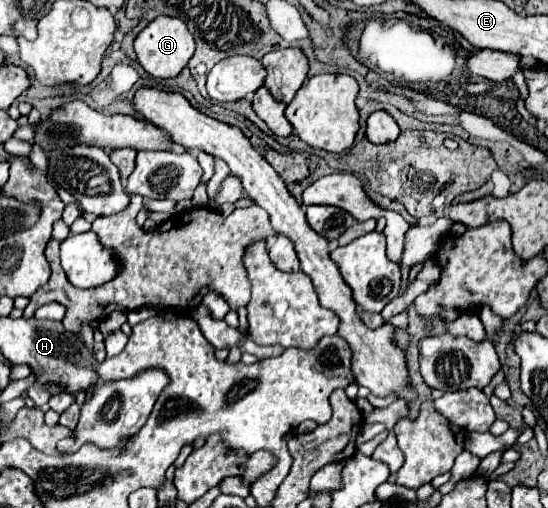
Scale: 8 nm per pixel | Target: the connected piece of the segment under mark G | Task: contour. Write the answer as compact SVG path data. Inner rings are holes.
M158 16L138 34L134 50L136 50L136 62L146 70L146 74L150 74L156 80L168 80L176 78L188 64L188 60L194 56L194 38L182 20L170 16Z

